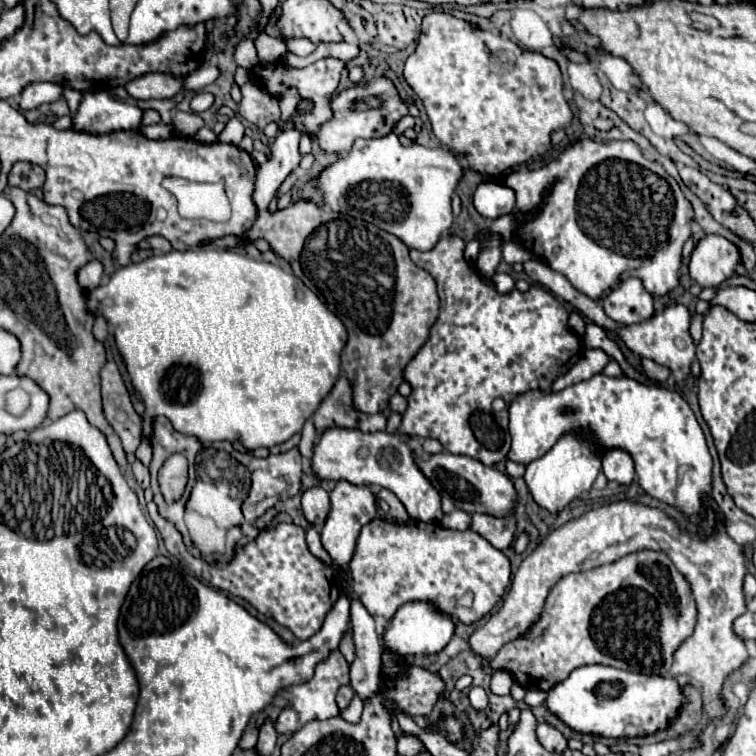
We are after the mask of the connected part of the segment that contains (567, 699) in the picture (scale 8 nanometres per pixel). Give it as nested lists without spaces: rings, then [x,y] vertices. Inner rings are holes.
[[[580,666],[564,682],[546,692],[548,712],[560,718],[578,734],[596,734],[602,738],[648,736],[662,730],[678,714],[684,696],[674,678],[626,672],[612,666]]]

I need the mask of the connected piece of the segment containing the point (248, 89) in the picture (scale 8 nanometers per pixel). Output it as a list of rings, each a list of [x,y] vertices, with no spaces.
[[[246,82],[242,86],[242,102],[240,102],[240,114],[256,124],[260,130],[268,122],[278,122],[280,120],[280,108],[278,100],[272,98],[268,92],[260,90],[254,82]]]

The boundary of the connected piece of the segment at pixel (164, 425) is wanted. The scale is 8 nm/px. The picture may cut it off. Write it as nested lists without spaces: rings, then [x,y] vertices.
[[[156,418],[150,442],[152,442],[152,448],[154,448],[154,458],[150,462],[152,492],[154,492],[154,496],[162,496],[160,490],[158,490],[156,472],[164,464],[164,460],[170,454],[174,454],[174,452],[182,452],[188,460],[194,460],[194,456],[198,454],[198,450],[202,448],[202,444],[196,438],[190,438],[190,436],[184,436],[184,434],[176,432],[166,418]]]

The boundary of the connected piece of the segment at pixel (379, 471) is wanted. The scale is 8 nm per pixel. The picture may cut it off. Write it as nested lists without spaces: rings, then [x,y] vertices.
[[[328,428],[314,448],[312,470],[320,480],[348,480],[350,484],[376,484],[388,488],[398,496],[412,520],[440,522],[440,494],[416,466],[414,452],[408,446],[408,440],[410,436],[398,432],[364,434],[360,430]]]

